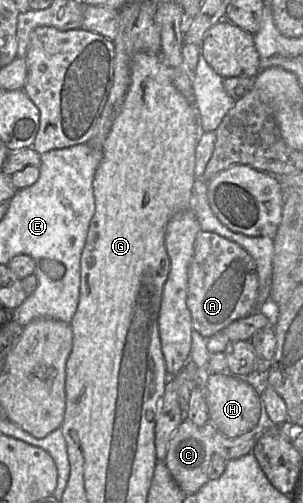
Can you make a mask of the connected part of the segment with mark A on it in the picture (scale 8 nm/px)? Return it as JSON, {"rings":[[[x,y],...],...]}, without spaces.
{"rings":[[[200,231],[188,268],[187,306],[193,329],[208,339],[257,310],[258,272],[250,254],[216,233]]]}

